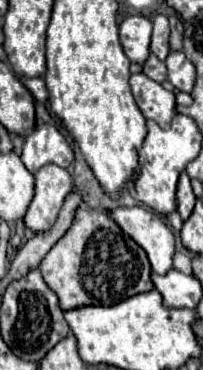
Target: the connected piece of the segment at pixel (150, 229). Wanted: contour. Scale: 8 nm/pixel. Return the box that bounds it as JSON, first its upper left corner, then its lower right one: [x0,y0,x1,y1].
[111,206,175,274]

